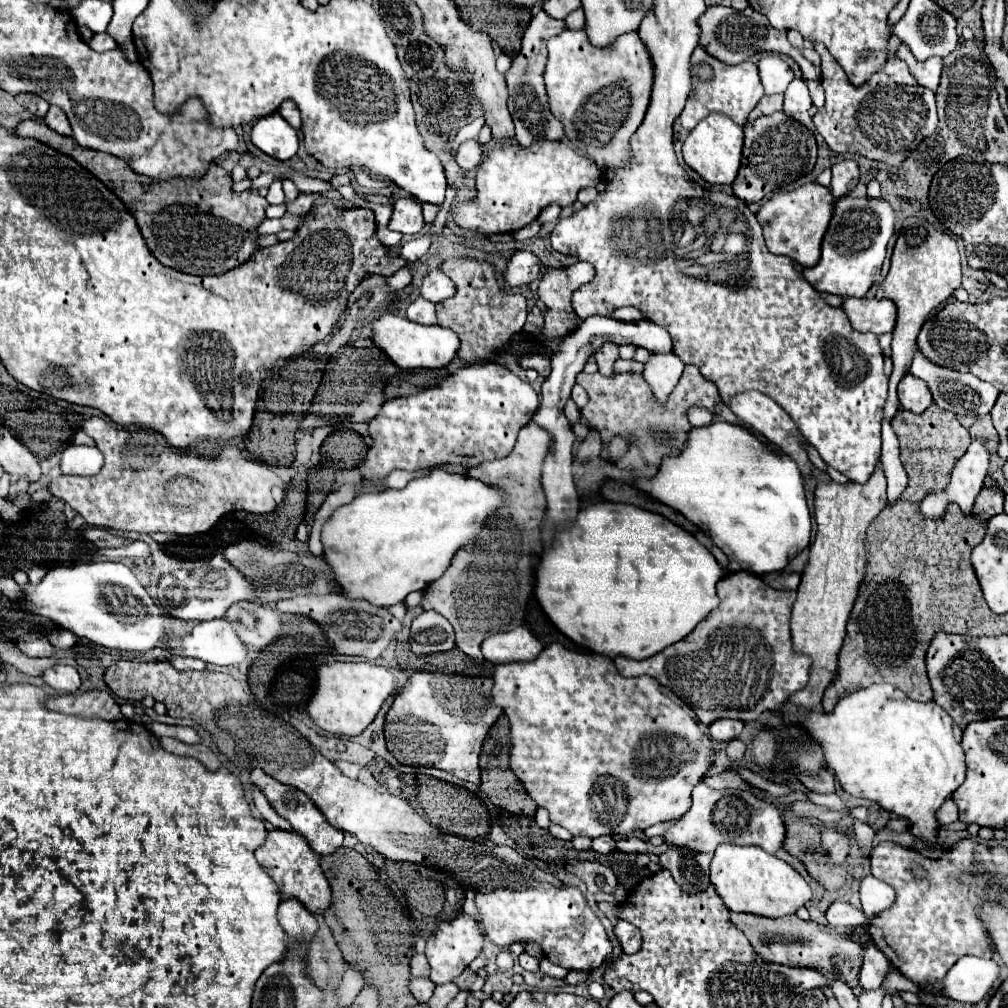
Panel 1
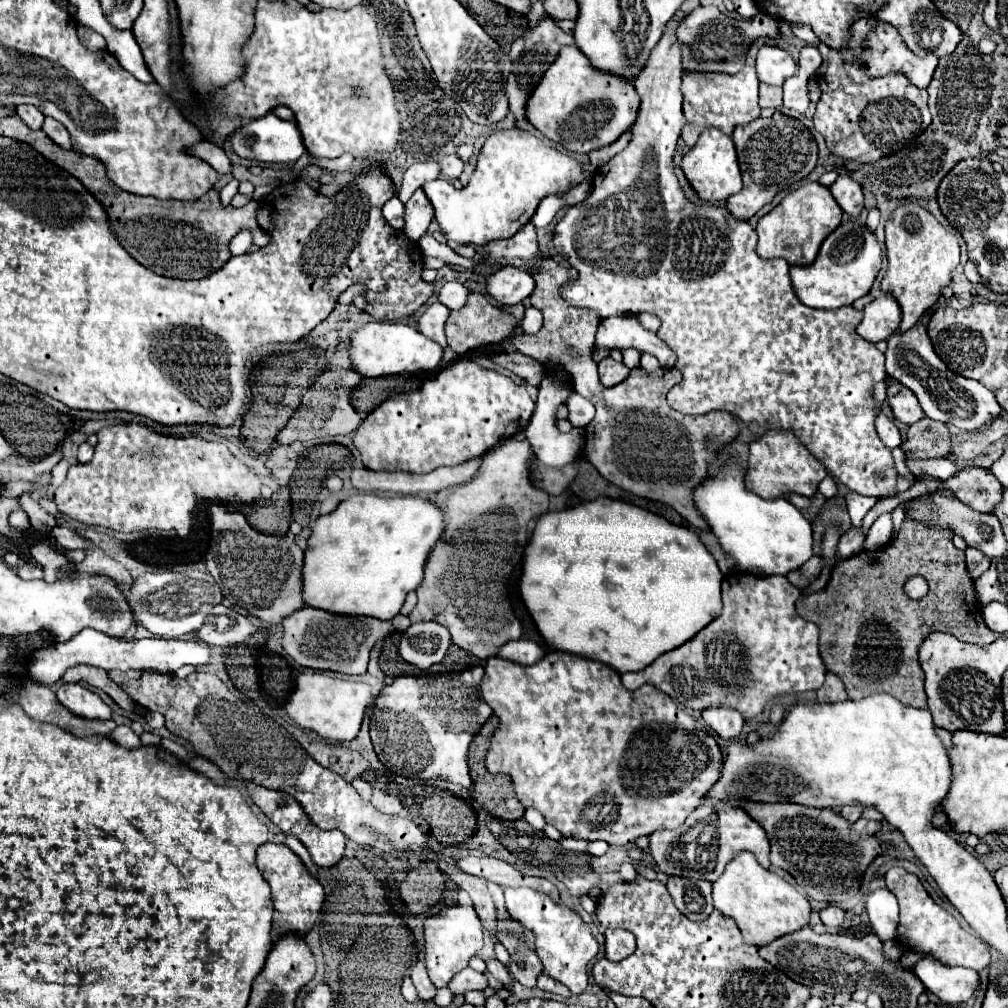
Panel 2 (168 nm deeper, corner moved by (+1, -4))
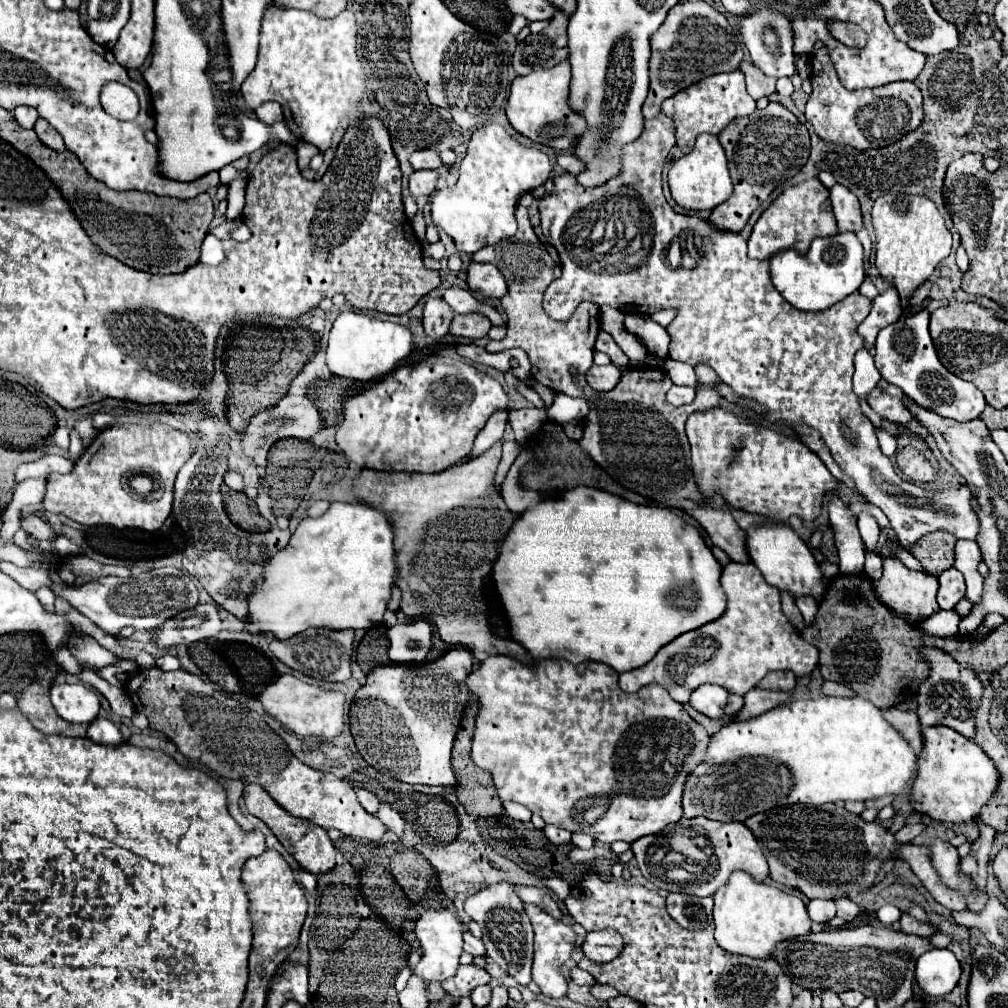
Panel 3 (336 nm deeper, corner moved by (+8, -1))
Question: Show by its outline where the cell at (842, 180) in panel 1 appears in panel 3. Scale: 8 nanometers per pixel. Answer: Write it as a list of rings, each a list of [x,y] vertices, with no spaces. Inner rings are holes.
[[[835,183],[829,189],[829,193],[831,193],[833,213],[835,213],[839,231],[857,231],[857,229],[861,229],[863,219],[861,219],[861,209],[859,209],[857,197],[839,183]]]

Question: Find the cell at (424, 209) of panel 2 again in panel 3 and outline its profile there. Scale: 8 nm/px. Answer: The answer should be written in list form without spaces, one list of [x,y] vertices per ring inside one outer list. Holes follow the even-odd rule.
[[[413,171],[413,175],[409,177],[409,191],[413,195],[413,199],[419,201],[419,197],[429,197],[435,187],[437,187],[437,171]]]

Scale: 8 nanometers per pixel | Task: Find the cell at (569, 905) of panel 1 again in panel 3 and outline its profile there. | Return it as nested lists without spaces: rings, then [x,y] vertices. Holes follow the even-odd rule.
[[[525,903],[525,913],[529,915],[531,923],[533,923],[533,931],[535,931],[535,961],[533,961],[533,981],[537,983],[541,993],[547,997],[565,997],[567,993],[567,979],[565,975],[559,971],[561,965],[571,959],[571,953],[575,949],[575,931],[569,923],[565,923],[563,919],[555,919],[549,913],[545,913],[541,907],[537,905],[529,905]]]

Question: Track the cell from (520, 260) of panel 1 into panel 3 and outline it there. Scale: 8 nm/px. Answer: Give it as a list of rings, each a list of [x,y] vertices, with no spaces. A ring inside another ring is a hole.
[[[471,263],[467,271],[467,285],[483,297],[505,297],[507,281],[495,265]]]

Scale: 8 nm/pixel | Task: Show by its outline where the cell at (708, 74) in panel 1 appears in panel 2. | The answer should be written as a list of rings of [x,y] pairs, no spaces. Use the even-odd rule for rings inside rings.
[[[746,66],[738,74],[684,74],[682,78],[682,94],[684,94],[684,116],[686,126],[682,128],[682,140],[688,148],[692,148],[698,136],[706,128],[720,128],[728,136],[732,134],[734,126],[748,124],[760,116],[758,106],[758,76],[754,66]]]

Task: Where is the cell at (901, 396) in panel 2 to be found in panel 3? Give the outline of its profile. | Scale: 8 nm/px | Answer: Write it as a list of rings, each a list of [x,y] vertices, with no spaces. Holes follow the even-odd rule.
[[[881,379],[871,391],[867,403],[879,417],[889,419],[897,425],[907,425],[913,419],[913,413],[905,403],[905,393],[885,379]]]

